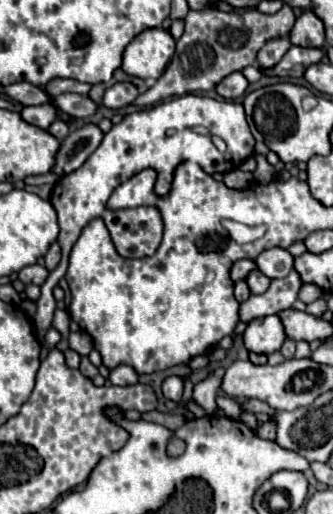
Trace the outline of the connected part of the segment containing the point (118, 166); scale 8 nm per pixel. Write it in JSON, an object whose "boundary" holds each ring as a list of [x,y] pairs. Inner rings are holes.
{"boundary":[[[186,94],[180,98],[172,98],[170,102],[160,102],[148,110],[138,110],[134,114],[128,114],[120,124],[114,124],[112,130],[104,136],[102,144],[96,148],[96,152],[84,162],[82,168],[76,172],[62,176],[58,184],[54,184],[50,202],[58,212],[58,244],[62,248],[62,260],[54,272],[50,272],[48,280],[42,284],[42,296],[36,302],[38,310],[32,316],[32,324],[36,330],[36,336],[42,340],[46,330],[52,324],[52,314],[56,308],[52,288],[58,284],[58,280],[66,274],[68,268],[68,254],[78,240],[82,228],[94,220],[100,218],[106,210],[106,200],[110,198],[112,190],[126,182],[130,176],[138,174],[140,170],[152,168],[158,172],[158,180],[162,180],[162,192],[170,192],[174,170],[180,162],[196,162],[204,172],[216,174],[216,172],[230,172],[238,168],[246,158],[254,154],[254,136],[250,132],[250,126],[244,116],[244,108],[238,102],[220,102],[208,96],[194,96]],[[202,128],[210,134],[224,140],[226,150],[220,152],[208,134],[202,134]]]}

